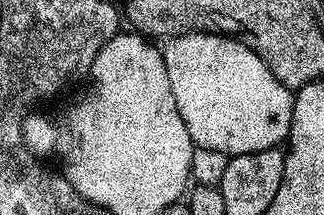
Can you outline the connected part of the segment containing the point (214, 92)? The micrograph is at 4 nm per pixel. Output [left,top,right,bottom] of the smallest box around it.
[161,32,294,156]

